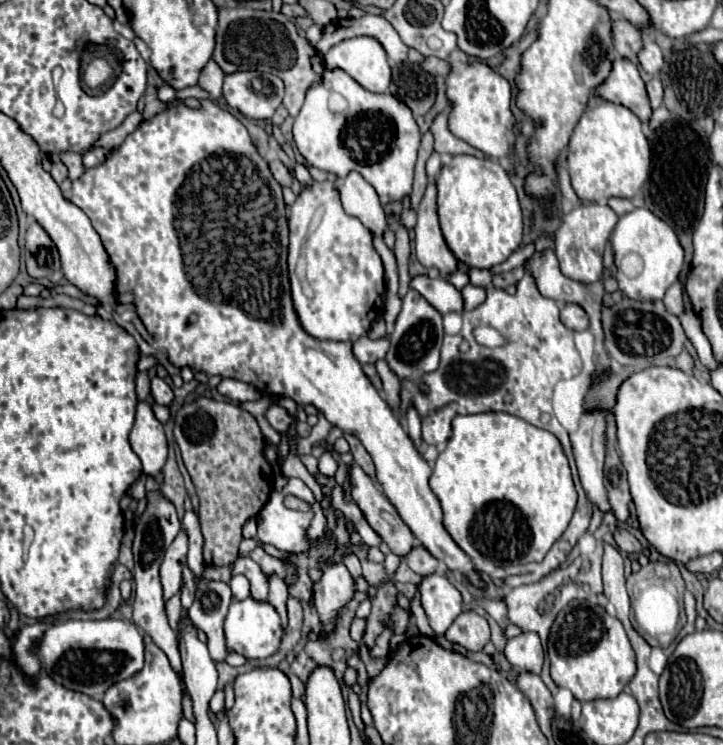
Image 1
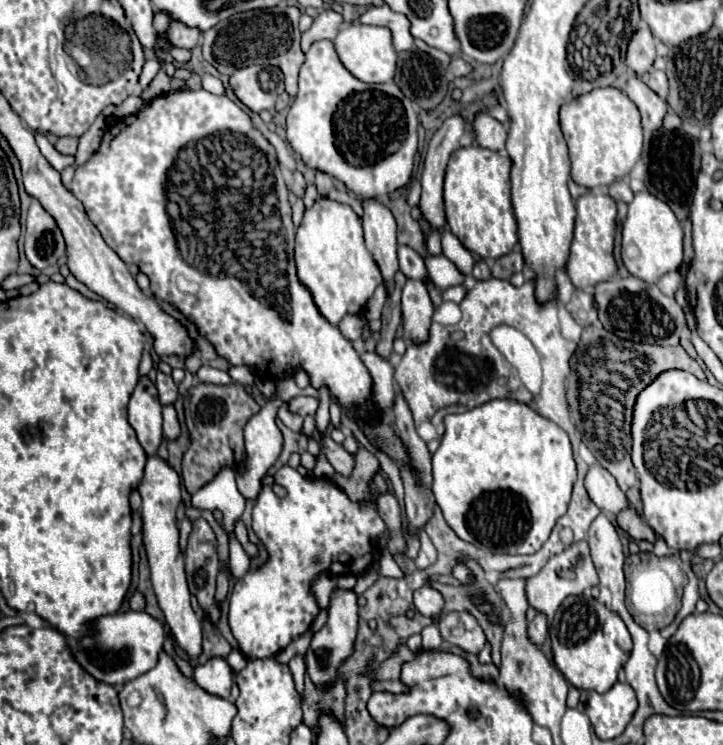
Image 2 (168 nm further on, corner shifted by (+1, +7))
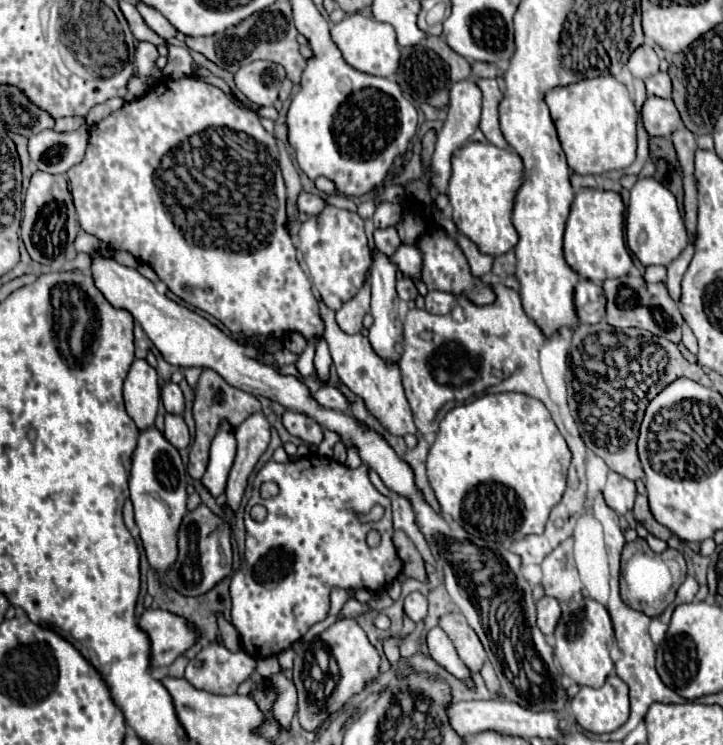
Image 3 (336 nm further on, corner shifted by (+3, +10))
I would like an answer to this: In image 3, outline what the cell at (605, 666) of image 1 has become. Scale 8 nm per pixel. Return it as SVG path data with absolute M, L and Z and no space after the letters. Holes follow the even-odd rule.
M595 599L569 601L563 605L563 615L555 629L555 659L559 661L563 673L579 685L601 687L609 673L613 671L613 661L609 657L613 645L613 623L609 611Z

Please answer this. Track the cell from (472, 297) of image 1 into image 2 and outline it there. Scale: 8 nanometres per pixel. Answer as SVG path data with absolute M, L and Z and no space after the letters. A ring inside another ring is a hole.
M451 286L443 292L443 300L451 300L455 304L459 304L465 298L465 288L463 286Z

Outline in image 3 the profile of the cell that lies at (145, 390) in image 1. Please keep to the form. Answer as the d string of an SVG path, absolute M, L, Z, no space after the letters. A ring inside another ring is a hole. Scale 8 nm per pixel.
M137 323L137 325L135 325L135 357L137 357L137 359L145 359L147 353L149 353L149 349L151 349L151 341L149 341L149 337L143 333L141 325Z

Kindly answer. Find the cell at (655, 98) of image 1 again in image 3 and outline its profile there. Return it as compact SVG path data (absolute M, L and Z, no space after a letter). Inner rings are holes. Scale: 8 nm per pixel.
M663 71L645 79L645 87L647 87L649 95L657 95L657 97L665 97L665 99L671 97L671 79Z

